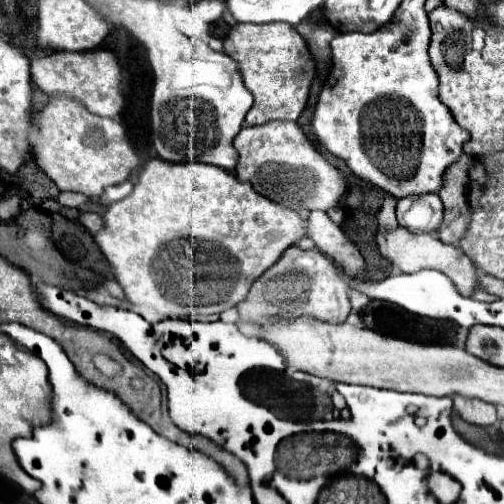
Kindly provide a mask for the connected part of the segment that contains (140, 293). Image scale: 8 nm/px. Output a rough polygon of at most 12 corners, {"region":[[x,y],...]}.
{"region":[[151,159],[93,241],[149,321],[221,313],[307,237],[205,163]]}

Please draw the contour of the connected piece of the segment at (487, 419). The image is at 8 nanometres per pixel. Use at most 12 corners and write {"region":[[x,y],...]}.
{"region":[[463,395],[453,409],[473,425],[495,425],[495,405]]}

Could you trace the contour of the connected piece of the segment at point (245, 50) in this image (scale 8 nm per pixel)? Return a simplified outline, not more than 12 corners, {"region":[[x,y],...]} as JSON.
{"region":[[237,23],[223,51],[245,125],[297,121],[315,61],[289,23]]}

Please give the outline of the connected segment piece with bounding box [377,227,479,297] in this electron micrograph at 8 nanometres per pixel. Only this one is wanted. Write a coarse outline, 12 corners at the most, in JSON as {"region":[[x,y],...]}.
{"region":[[379,231],[381,255],[401,273],[437,269],[459,293],[479,287],[473,261],[431,233]]}

